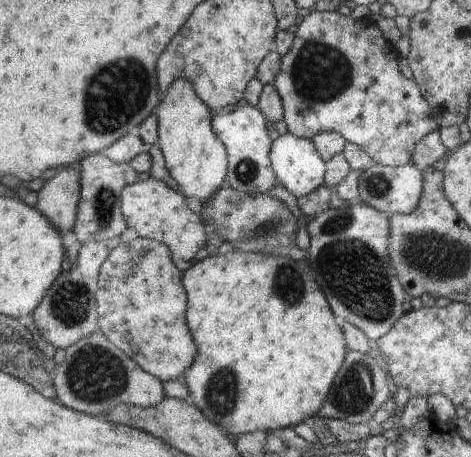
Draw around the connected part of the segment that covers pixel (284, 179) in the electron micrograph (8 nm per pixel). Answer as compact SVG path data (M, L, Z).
M286 131L285 134L278 135L275 140L271 141L271 148L267 156L277 177L277 183L297 198L311 194L324 181L325 161L321 160L310 140L297 138Z

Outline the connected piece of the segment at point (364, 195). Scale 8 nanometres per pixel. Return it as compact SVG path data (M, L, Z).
M411 163L396 167L373 164L360 171L357 182L358 200L363 202L365 206L369 206L369 208L373 208L373 210L386 216L397 213L406 215L415 210L415 206L421 198L422 178L420 169Z

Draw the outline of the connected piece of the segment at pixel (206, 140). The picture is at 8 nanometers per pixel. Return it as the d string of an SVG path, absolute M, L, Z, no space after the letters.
M179 78L179 80L175 80L174 84L171 84L171 88L166 93L161 95L160 104L155 111L158 114L159 140L157 143L163 150L167 168L171 170L171 176L175 181L175 187L185 197L196 198L199 204L205 204L213 196L213 192L216 192L217 188L224 185L227 170L225 148L211 130L209 109L206 104L203 104L203 101L199 100L199 94L195 92L193 84L185 78Z

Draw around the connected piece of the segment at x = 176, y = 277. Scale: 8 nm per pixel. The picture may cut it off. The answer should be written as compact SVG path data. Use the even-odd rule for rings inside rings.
M135 237L120 243L110 250L109 258L103 263L99 279L99 326L100 330L117 346L138 362L147 372L162 382L181 380L197 358L197 344L191 336L187 320L187 291L183 286L182 273L173 264L172 252L163 242Z

